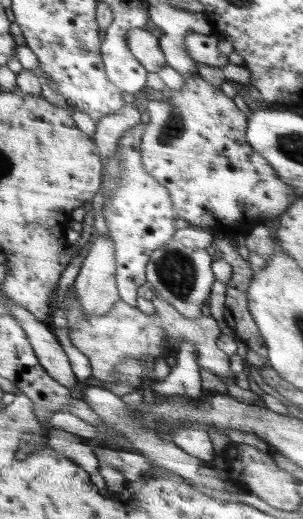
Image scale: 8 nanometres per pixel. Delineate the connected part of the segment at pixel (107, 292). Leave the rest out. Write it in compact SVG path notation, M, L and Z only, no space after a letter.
M98 232L96 239L94 239L94 245L83 261L74 283L74 289L80 298L82 309L87 316L107 314L113 305L121 299L117 290L114 243L112 243L110 236Z

